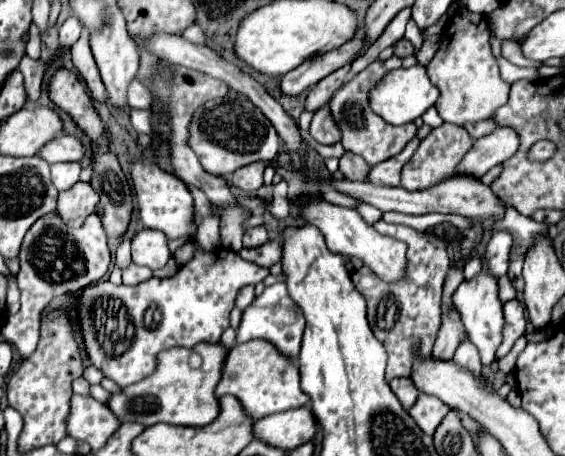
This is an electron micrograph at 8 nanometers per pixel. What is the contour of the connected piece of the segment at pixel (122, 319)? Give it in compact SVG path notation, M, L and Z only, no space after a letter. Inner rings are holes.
M194 239L194 257L184 263L172 277L152 277L140 285L112 285L100 281L76 291L74 311L78 315L86 355L104 377L116 381L120 387L132 385L152 369L156 369L156 353L172 347L194 347L200 341L216 343L230 327L230 311L240 287L260 283L270 271L266 267L244 261L232 249L204 251ZM108 297L108 317L98 321L94 315L94 301Z

